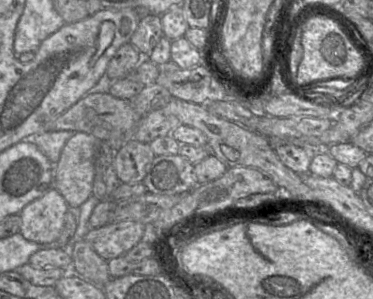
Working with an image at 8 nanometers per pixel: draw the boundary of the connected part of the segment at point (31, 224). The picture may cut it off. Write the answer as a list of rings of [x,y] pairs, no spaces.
[[[52,187],[19,213],[19,232],[25,239],[39,244],[57,241],[63,231],[68,210],[69,206],[63,196]]]

